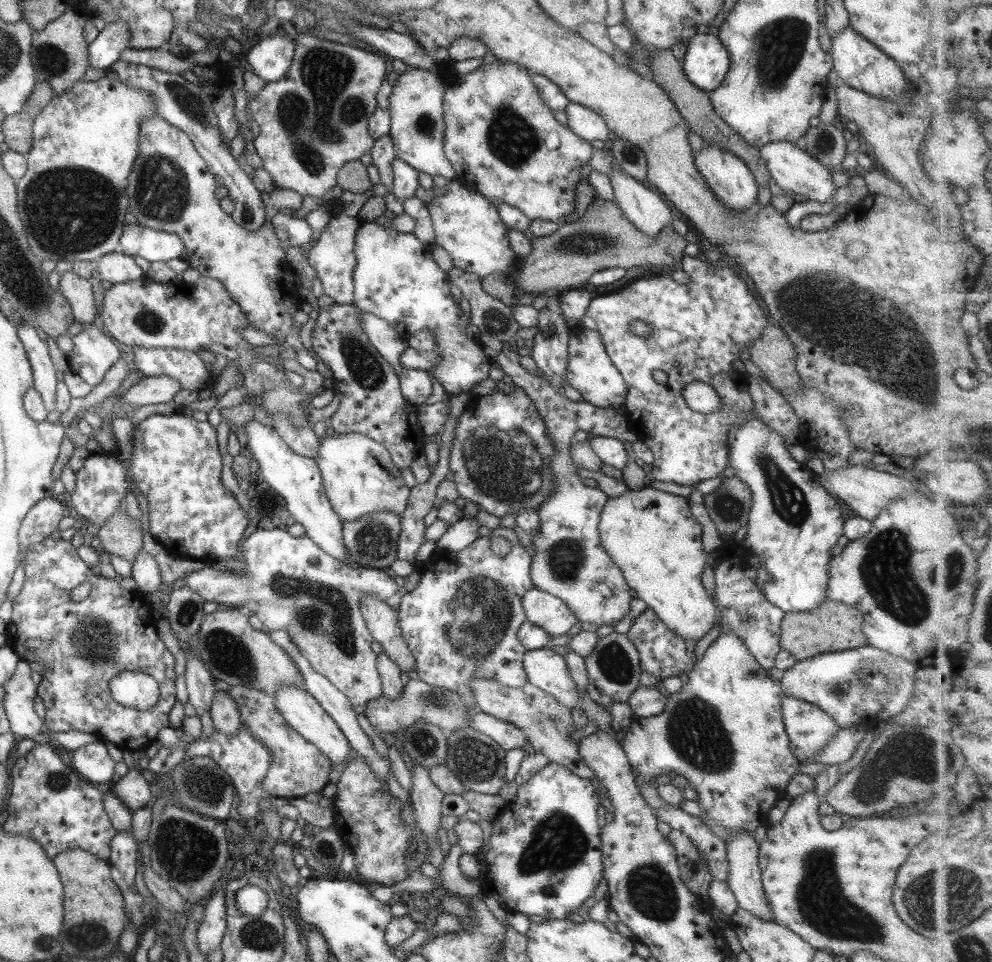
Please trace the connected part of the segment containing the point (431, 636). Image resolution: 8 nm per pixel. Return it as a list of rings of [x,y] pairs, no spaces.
[[[498,526],[491,534],[507,540],[509,550],[503,556],[488,549],[486,539],[473,542],[457,552],[436,549],[425,562],[417,565],[421,571],[419,582],[414,590],[401,598],[396,611],[401,636],[415,660],[416,678],[428,685],[457,692],[462,701],[473,707],[475,712],[476,704],[468,688],[471,679],[491,679],[508,687],[523,686],[526,683],[522,666],[526,651],[516,638],[517,628],[527,620],[523,613],[521,598],[533,587],[528,569],[530,554],[519,544],[513,529]]]

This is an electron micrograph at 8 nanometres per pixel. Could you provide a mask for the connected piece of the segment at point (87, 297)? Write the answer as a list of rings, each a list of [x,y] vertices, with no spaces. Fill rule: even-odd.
[[[72,270],[66,271],[60,276],[58,291],[70,304],[75,321],[90,323],[97,320],[93,292],[87,279],[77,276]]]

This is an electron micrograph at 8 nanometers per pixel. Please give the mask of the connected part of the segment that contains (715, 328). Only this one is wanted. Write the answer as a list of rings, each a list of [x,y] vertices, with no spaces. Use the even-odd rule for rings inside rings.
[[[685,255],[680,260],[678,267],[687,274],[687,278],[689,278],[687,283],[678,284],[673,281],[670,276],[662,276],[656,271],[645,276],[640,276],[627,287],[618,290],[618,292],[606,295],[596,295],[593,297],[589,301],[585,314],[581,317],[580,323],[585,330],[594,330],[599,333],[606,355],[610,358],[613,366],[617,369],[617,372],[619,372],[620,377],[623,379],[625,387],[627,387],[627,394],[624,395],[624,401],[622,402],[622,405],[625,408],[624,417],[627,420],[627,428],[633,434],[636,434],[638,440],[643,442],[653,454],[653,462],[651,463],[649,478],[657,480],[657,482],[675,482],[675,484],[683,484],[683,486],[693,486],[696,482],[701,482],[701,480],[709,480],[710,478],[720,476],[722,472],[728,468],[728,432],[734,424],[741,424],[754,415],[754,406],[750,395],[747,393],[747,376],[739,369],[738,358],[739,354],[744,349],[749,349],[750,346],[758,340],[762,330],[768,325],[768,322],[767,318],[763,315],[757,300],[751,295],[745,282],[737,276],[737,272],[733,270],[732,265],[727,265],[723,262],[718,264],[707,264],[701,255],[693,258]],[[634,320],[640,320],[650,328],[649,334],[646,337],[638,337],[637,335],[632,335],[630,333],[630,322],[633,322]],[[655,370],[661,370],[661,372],[667,376],[667,382],[665,382],[665,384],[657,384],[657,382],[655,382],[651,375]],[[693,381],[708,384],[708,386],[717,394],[717,397],[720,400],[720,407],[716,411],[711,411],[709,414],[701,414],[689,410],[689,407],[683,400],[682,391],[686,385]]]

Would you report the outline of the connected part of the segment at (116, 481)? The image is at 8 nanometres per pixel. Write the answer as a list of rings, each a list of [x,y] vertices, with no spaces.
[[[117,450],[110,452],[95,452],[86,458],[82,467],[75,474],[75,489],[70,494],[71,506],[76,510],[80,522],[86,522],[90,528],[97,528],[107,520],[116,508],[123,503],[126,486],[123,464],[117,459]]]

